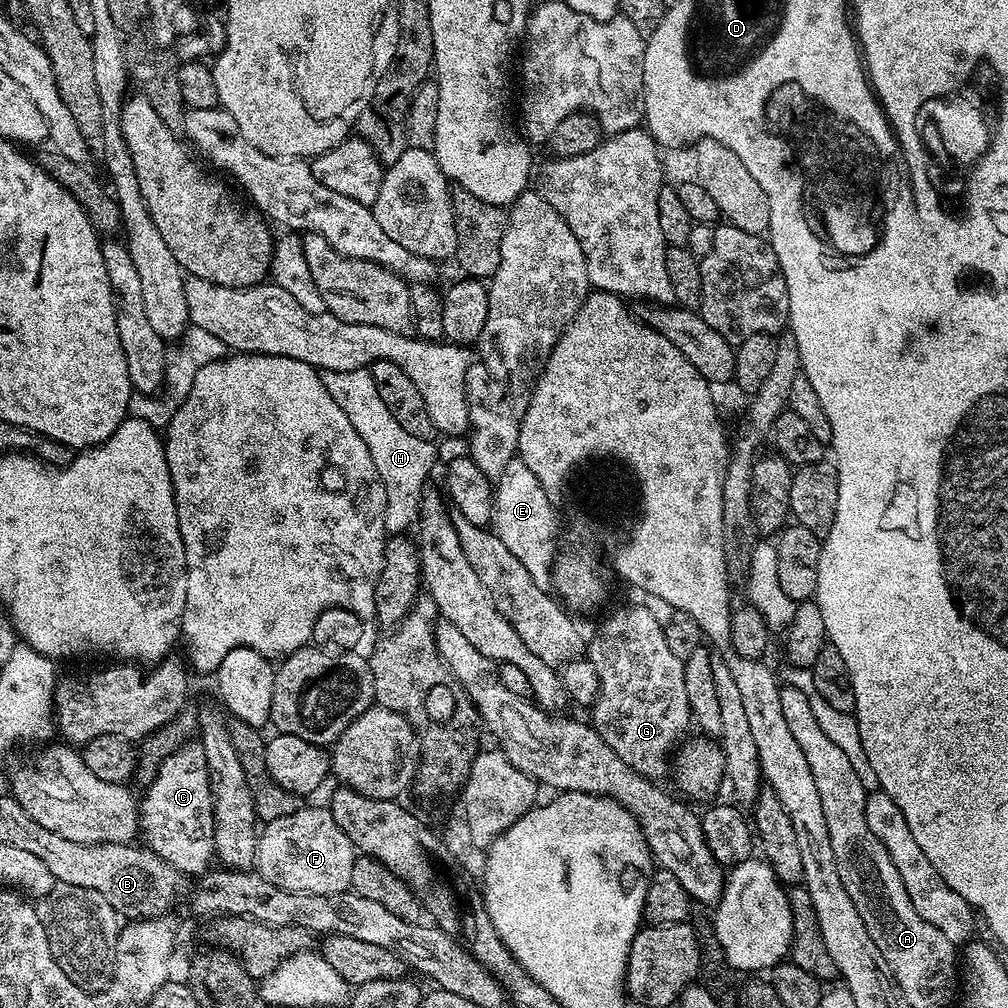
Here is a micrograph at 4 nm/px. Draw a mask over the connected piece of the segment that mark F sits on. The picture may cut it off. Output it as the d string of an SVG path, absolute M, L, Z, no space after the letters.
M301 806L294 814L269 820L259 829L254 868L266 882L282 890L329 896L351 889L357 855L327 807Z

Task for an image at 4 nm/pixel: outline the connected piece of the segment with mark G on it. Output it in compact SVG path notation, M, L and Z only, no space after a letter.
M638 602L638 604L628 604L616 609L600 626L596 634L591 636L586 648L587 659L590 660L598 673L599 678L599 697L596 699L591 709L590 717L593 727L599 734L603 741L606 742L618 758L626 762L631 769L634 769L640 776L645 776L651 780L660 780L667 768L670 768L670 759L672 753L675 751L677 744L685 737L686 728L691 725L691 712L689 710L689 699L686 695L686 682L685 682L685 670L684 661L675 657L671 653L670 646L667 645L664 627L658 624L657 620L654 619L651 612L645 606L645 604Z

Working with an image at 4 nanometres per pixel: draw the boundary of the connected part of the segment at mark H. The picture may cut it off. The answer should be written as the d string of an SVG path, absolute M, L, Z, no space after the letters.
M369 369L330 370L323 373L323 377L326 390L330 390L334 402L342 406L346 418L350 418L354 430L358 430L358 438L366 442L366 450L370 450L370 458L374 458L374 466L382 478L386 490L385 533L404 534L415 529L420 519L420 499L426 491L424 483L436 464L437 445L430 440L414 438L414 434L406 434L406 430L394 422L394 414L386 410L386 402L382 402Z

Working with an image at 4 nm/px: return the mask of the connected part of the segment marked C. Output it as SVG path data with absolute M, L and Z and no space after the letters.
M199 742L180 745L156 770L156 777L147 785L148 792L138 804L138 828L143 843L185 877L199 878L209 871L216 854L214 842L215 802L212 800L211 778L206 756Z

